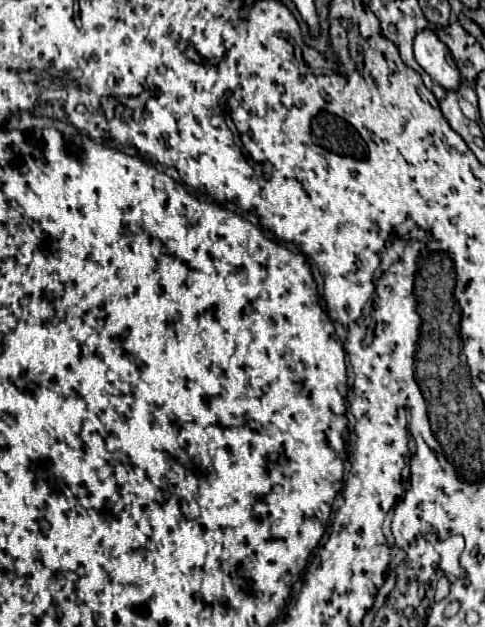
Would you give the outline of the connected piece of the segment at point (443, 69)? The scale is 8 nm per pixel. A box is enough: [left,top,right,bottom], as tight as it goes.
[413,29,459,89]

